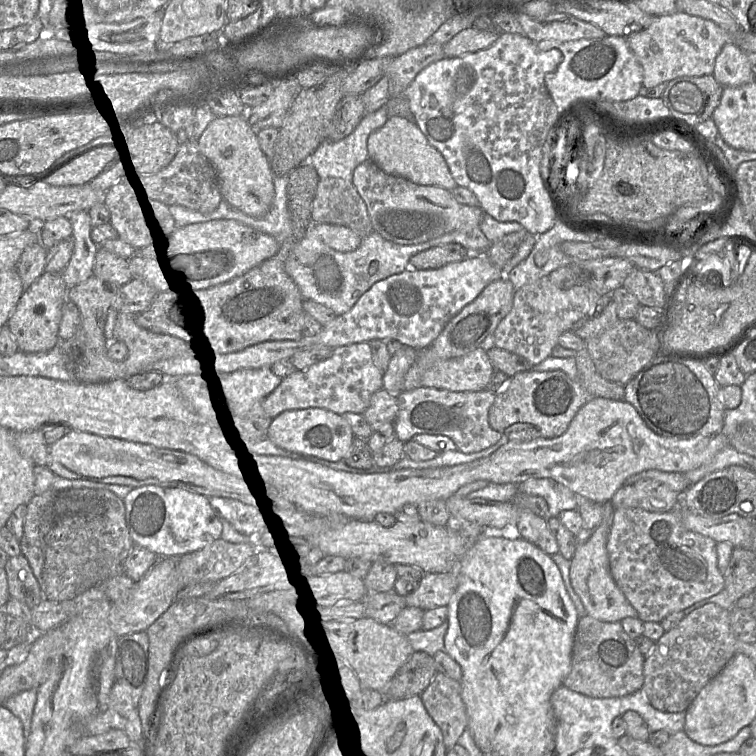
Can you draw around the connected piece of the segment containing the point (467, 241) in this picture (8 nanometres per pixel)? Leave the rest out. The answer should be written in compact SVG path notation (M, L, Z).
M311 222L304 237L293 247L285 262L285 271L297 285L304 300L313 300L330 308L337 316L348 312L358 299L376 282L409 267L413 255L447 243L458 243L470 250L488 250L491 242L480 226L471 230L447 233L427 242L401 245L388 241L377 232L362 238L359 247L350 252L339 252L327 246L315 233Z

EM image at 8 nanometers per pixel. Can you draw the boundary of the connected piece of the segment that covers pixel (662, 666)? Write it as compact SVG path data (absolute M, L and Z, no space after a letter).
M708 603L695 609L677 626L665 632L644 660L641 690L649 703L662 712L685 712L701 689L725 667L736 653L730 625L731 609Z

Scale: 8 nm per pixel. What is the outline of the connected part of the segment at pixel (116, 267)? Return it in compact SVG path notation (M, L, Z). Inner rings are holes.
M98 249L92 268L93 275L113 290L122 287L131 280L126 260L114 254Z

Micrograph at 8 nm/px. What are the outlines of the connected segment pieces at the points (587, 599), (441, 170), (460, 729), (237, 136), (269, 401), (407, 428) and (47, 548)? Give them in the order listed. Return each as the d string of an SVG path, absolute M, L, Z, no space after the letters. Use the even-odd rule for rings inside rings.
M614 506L610 514L603 515L599 527L583 544L577 544L570 560L570 581L587 614L603 622L619 622L626 618L637 618L636 610L630 605L622 591L616 585L610 571L607 552L607 539L612 524Z
M391 116L368 137L371 159L384 172L425 186L438 186L451 191L457 185L443 155L432 146L413 120Z
M437 672L420 697L426 710L440 727L446 749L451 749L468 726L460 682Z
M246 116L215 117L199 137L198 147L215 169L223 199L255 218L269 211L275 195L273 172Z
M368 342L353 343L333 349L332 355L305 370L295 370L282 378L279 386L258 402L260 417L276 418L288 410L323 408L339 415L362 414L374 392L383 388L383 374L375 366Z
M419 385L403 391L398 397L398 414L394 423L395 436L407 443L418 434L444 435L465 454L479 452L494 444L502 434L491 428L488 420L489 409L495 394L487 389L481 391L450 391Z
M86 489L49 490L41 495L34 495L25 507L24 532L19 540L21 555L27 559L47 600L72 600L84 591L104 585L122 574L123 562L134 546L125 523L122 499L110 492Z

